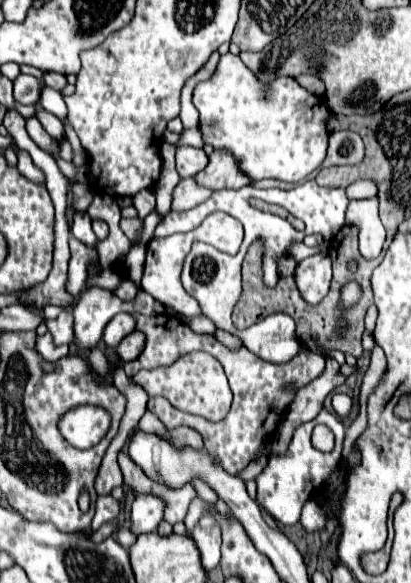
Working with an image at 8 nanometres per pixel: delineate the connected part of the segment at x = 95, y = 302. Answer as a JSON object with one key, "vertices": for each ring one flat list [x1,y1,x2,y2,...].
{"vertices":[[84,288,74,308,74,338,84,352,92,350,100,338,106,322,118,312,132,312,132,302,122,302,116,294,102,288]]}

